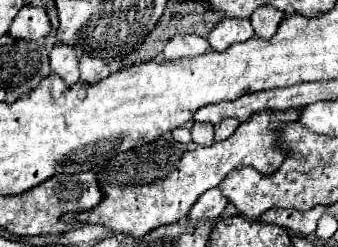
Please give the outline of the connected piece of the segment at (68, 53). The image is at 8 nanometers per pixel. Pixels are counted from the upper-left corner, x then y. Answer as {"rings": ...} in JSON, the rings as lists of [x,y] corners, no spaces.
{"rings":[[[58,44],[50,50],[50,72],[62,78],[68,86],[78,82],[80,70],[78,70],[78,58],[76,52],[70,46]]]}

